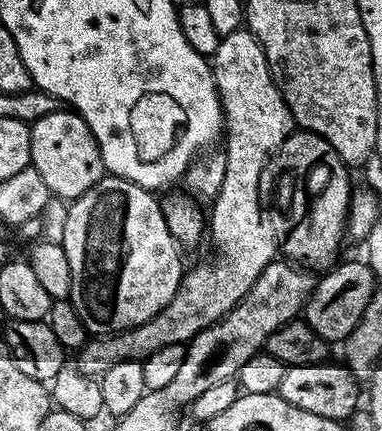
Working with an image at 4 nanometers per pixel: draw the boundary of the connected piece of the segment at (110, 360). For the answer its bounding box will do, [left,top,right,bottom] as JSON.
[74,30,293,378]

